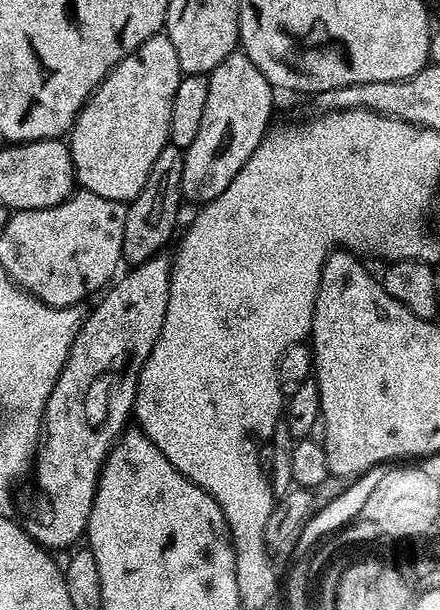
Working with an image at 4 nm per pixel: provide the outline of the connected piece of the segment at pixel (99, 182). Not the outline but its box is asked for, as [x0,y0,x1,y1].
[66,33,182,204]

